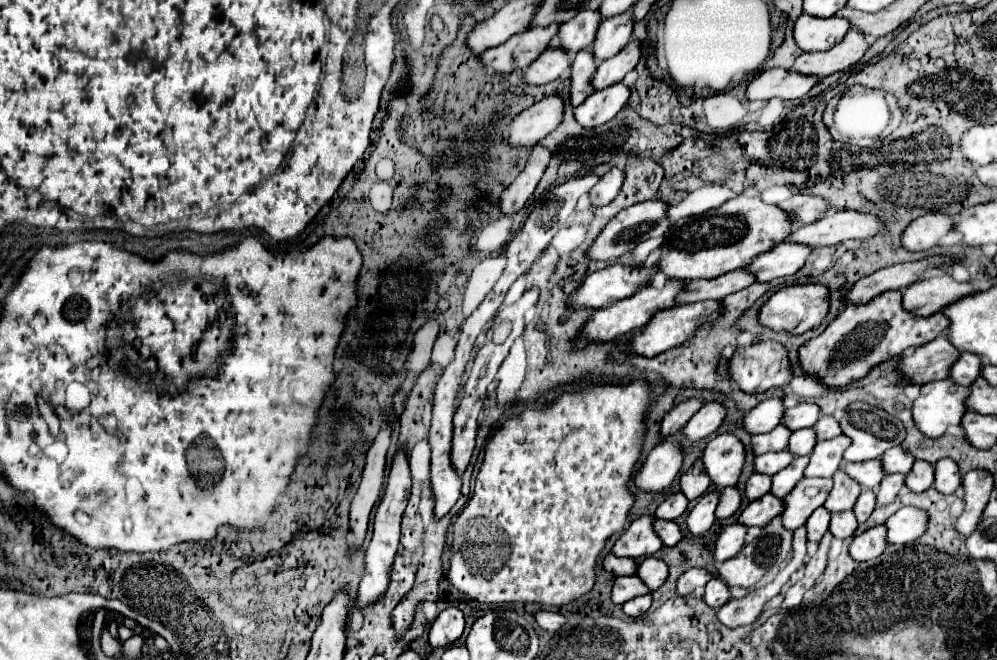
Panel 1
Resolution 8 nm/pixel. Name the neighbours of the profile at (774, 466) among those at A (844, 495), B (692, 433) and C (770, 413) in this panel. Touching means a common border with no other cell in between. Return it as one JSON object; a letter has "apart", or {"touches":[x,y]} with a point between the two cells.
{"A":"apart","B":"apart","C":"apart"}

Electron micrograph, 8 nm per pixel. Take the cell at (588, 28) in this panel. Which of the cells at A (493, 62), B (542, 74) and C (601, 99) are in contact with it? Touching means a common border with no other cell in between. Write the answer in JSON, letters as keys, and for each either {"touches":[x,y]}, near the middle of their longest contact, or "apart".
{"A":{"touches":[557,33]},"B":{"touches":[563,48]},"C":"apart"}

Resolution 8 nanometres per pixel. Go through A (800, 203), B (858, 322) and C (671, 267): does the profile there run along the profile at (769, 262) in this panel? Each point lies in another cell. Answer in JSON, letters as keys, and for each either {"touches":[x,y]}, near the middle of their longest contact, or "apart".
{"A":"apart","B":"apart","C":{"touches":[767,251]}}

